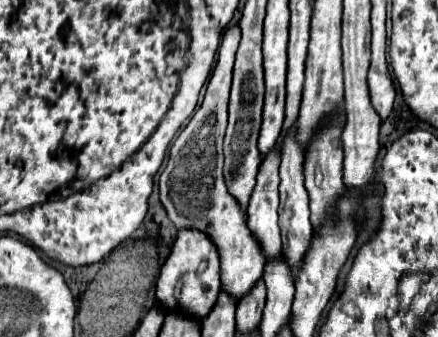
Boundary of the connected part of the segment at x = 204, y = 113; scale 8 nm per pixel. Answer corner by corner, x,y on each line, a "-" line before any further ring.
232,26
224,32
218,48
218,64
206,88
206,96
190,124
180,132
170,148
166,170
160,176
160,200
174,222
176,230
202,230
220,254
220,290
236,302
250,292
262,278
264,256
260,244
252,238
240,204
224,186
222,178
222,140
228,124
228,94
232,82
234,54
240,44
240,28

